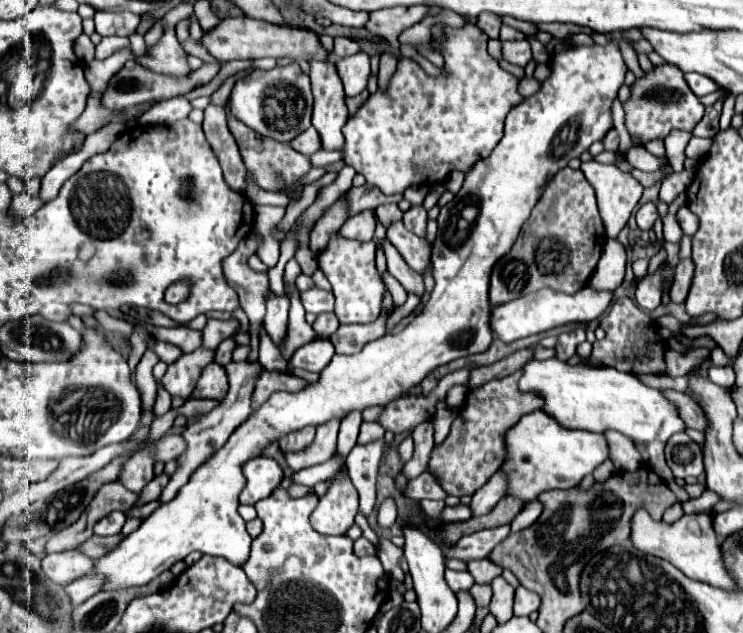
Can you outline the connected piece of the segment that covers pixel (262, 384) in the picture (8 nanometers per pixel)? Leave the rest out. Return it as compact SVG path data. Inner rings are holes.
M263 370L257 376L257 382L255 382L255 390L253 390L253 396L251 396L251 408L255 412L275 392L299 392L299 390L303 390L307 386L309 386L309 382L305 378L299 378L299 376L291 374L291 372Z

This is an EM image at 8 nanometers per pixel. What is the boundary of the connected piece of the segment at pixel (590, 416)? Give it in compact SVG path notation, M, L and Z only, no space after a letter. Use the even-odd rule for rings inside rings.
M557 358L551 360L531 360L523 368L523 376L519 380L521 392L537 392L543 400L543 412L557 418L557 422L565 428L587 430L587 432L607 432L617 430L635 440L639 452L643 454L645 464L661 476L678 500L689 501L684 488L675 482L669 466L665 464L665 444L677 434L685 432L687 424L681 420L677 406L657 388L643 384L637 376L617 372L615 368L591 368L591 366L571 366Z

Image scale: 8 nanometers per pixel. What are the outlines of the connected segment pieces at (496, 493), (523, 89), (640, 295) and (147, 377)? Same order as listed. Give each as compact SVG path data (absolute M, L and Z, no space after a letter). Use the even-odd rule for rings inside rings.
M499 468L493 474L493 478L473 494L473 502L471 502L473 516L481 516L493 510L493 506L505 496L505 492L507 492L507 474L503 468Z
M523 78L523 80L519 80L519 94L521 96L531 96L531 94L537 92L537 88L539 88L539 82L535 78Z
M663 274L645 276L637 284L635 302L643 310L655 310L661 304L661 292L663 292Z
M147 348L147 352L143 354L141 362L135 368L135 382L137 382L137 388L141 392L143 410L154 406L155 396L157 396L157 382L153 378L153 366L157 362L159 362L159 358Z

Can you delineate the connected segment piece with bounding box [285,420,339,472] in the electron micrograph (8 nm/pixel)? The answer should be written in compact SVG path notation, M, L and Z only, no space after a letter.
M331 420L317 426L317 436L307 450L285 454L289 468L297 472L329 460L333 456L333 450L337 448L337 430L339 430L339 420Z

